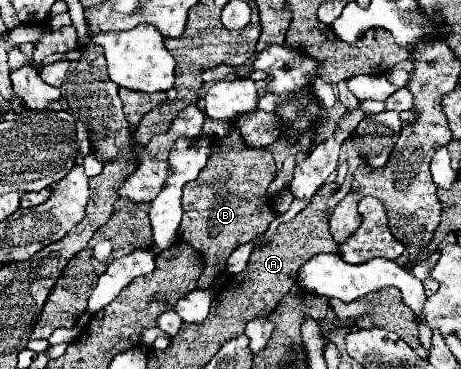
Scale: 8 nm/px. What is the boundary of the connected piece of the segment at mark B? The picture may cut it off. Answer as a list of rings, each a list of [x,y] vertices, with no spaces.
[[[231,123],[231,135],[223,141],[213,141],[209,163],[199,177],[183,187],[183,219],[179,237],[199,253],[203,263],[197,289],[209,289],[225,271],[229,255],[257,235],[263,235],[275,219],[267,199],[267,187],[275,179],[273,155],[263,149],[251,149],[243,143],[239,129]]]

